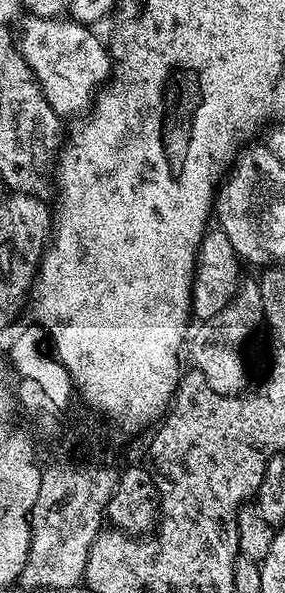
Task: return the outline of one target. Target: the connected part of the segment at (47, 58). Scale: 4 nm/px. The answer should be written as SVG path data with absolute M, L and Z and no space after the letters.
M29 16L26 19L21 26L21 34L19 30L21 55L40 84L43 96L47 96L51 108L59 116L84 115L94 101L95 87L104 83L111 74L111 54L106 43L104 46L92 34L94 31L80 22L62 20L60 17Z

